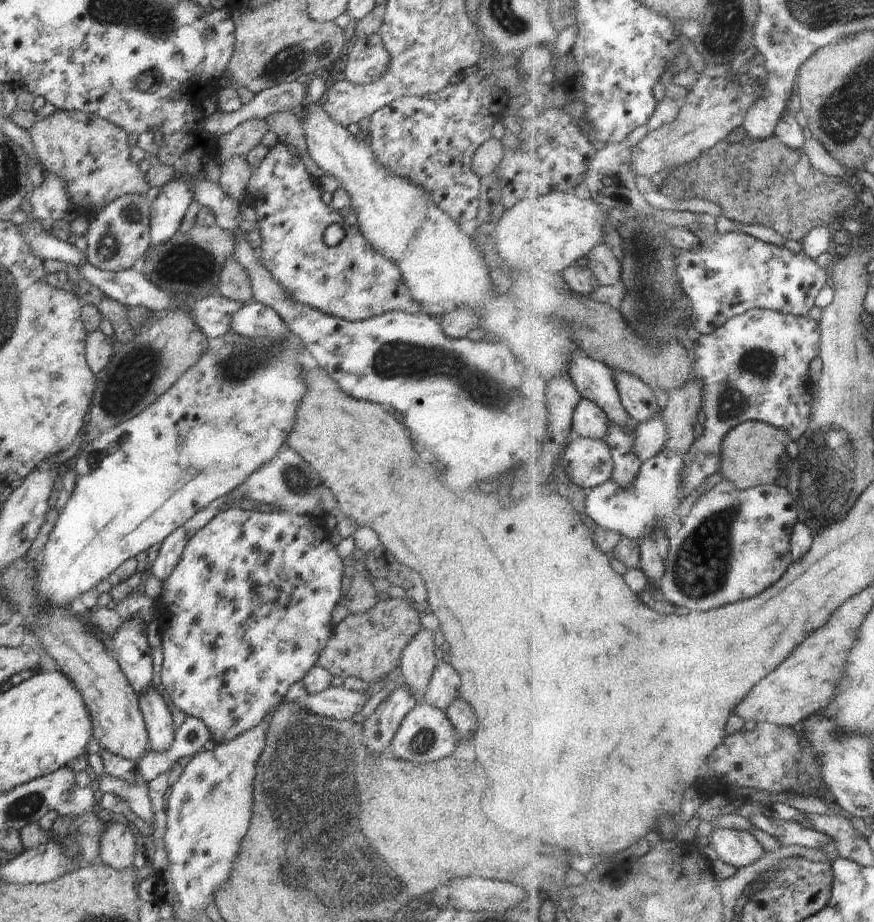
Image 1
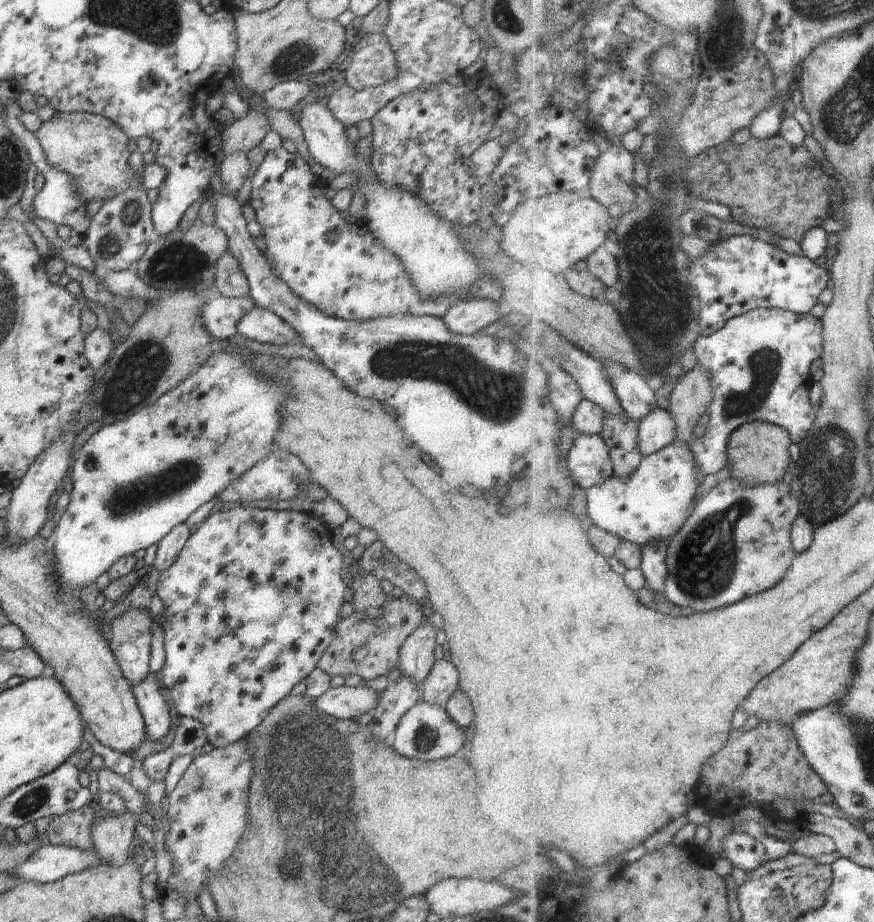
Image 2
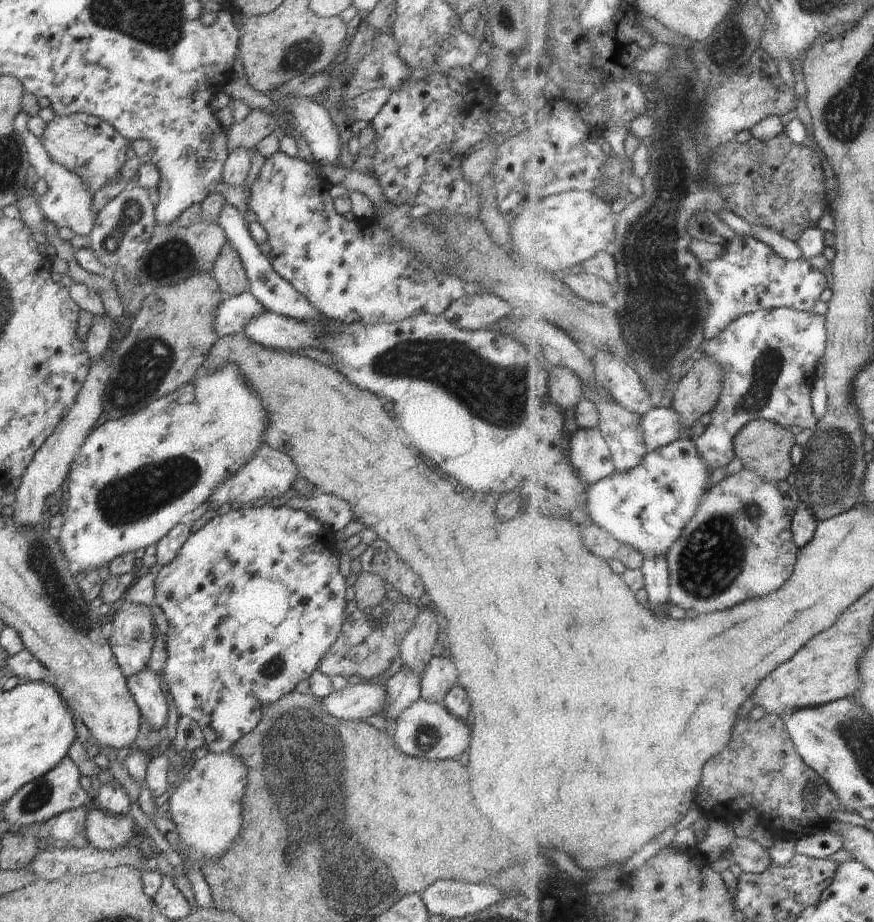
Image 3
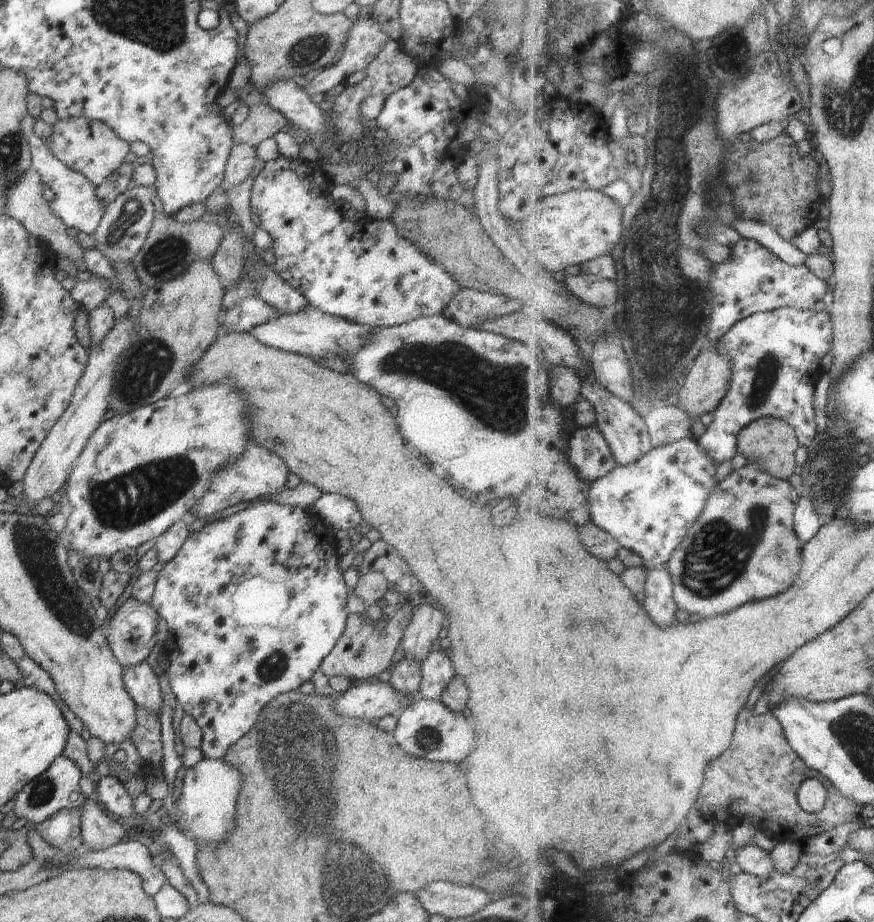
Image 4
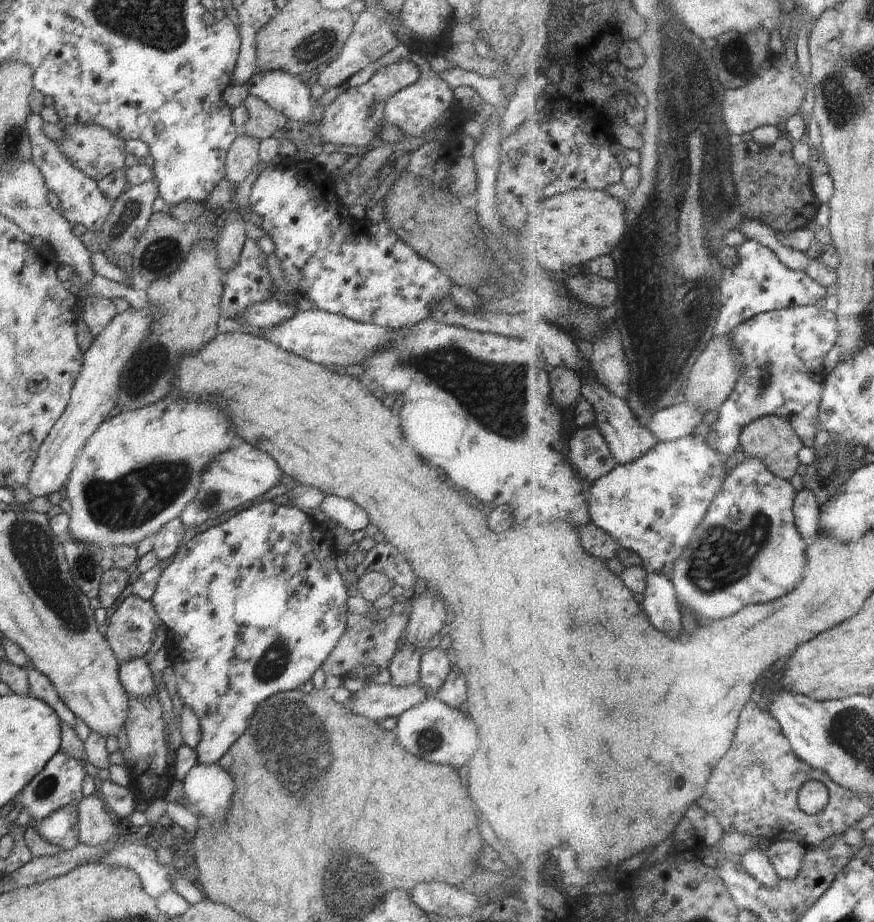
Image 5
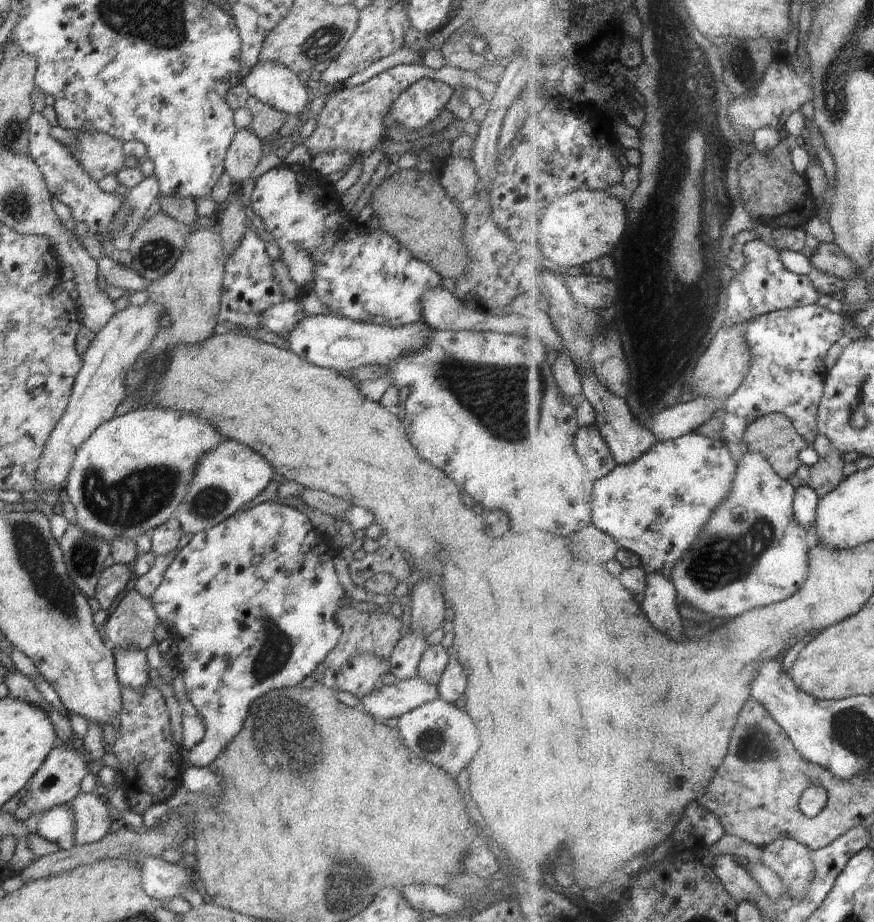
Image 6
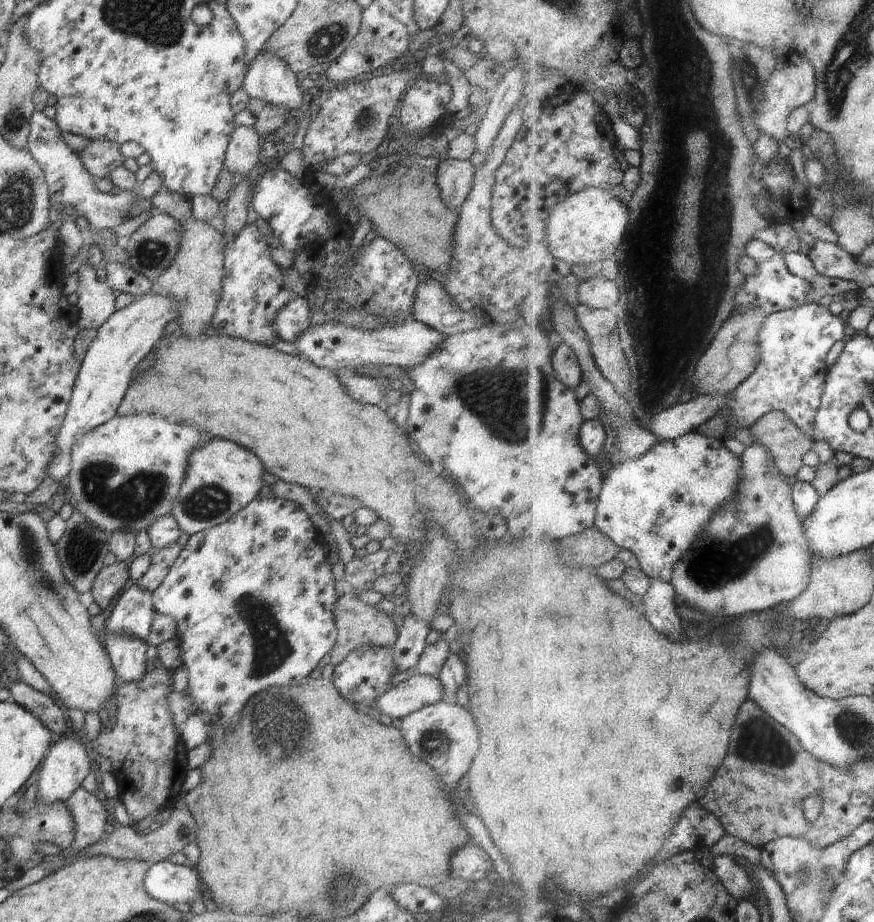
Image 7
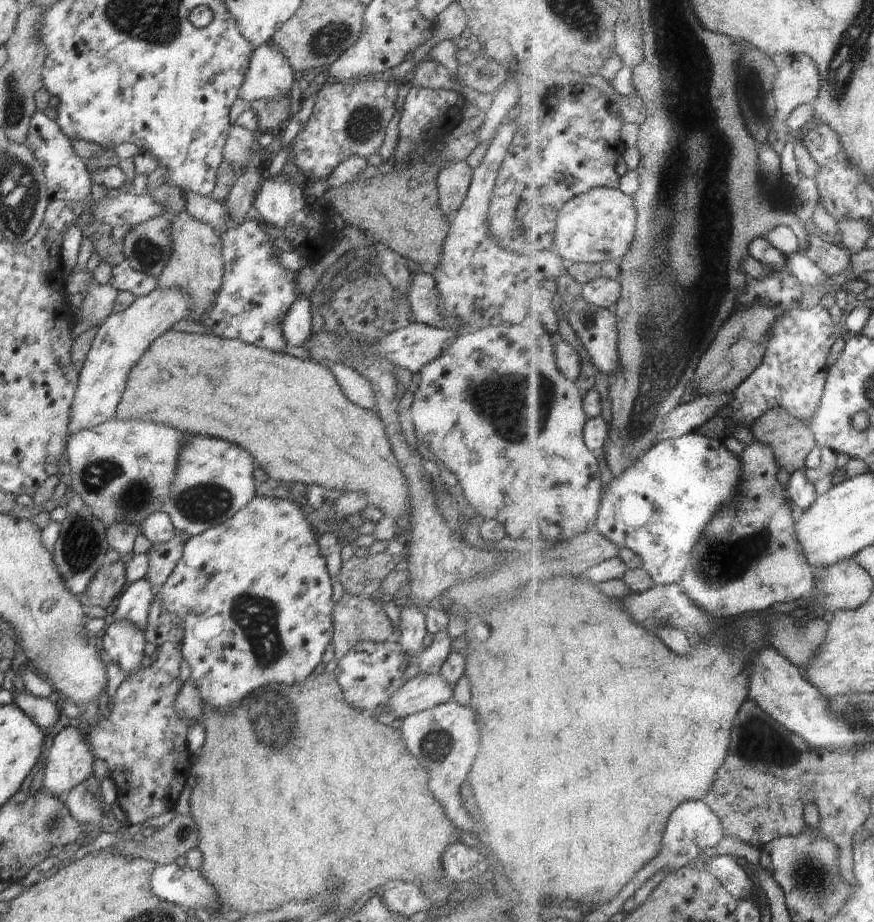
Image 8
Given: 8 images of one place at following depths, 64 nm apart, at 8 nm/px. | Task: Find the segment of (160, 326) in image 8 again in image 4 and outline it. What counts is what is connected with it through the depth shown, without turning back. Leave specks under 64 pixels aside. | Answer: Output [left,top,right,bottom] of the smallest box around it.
[17,316,138,512]

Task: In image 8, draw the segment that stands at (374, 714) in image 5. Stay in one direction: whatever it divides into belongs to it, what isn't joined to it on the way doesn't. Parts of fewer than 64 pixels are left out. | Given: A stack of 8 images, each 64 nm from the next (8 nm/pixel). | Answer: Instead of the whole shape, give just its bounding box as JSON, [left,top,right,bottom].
[386,672,453,719]

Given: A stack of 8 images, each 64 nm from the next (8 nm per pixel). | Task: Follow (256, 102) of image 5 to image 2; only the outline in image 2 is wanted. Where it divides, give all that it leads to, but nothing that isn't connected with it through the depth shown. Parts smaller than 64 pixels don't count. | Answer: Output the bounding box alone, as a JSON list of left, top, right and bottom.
[222,112,271,156]

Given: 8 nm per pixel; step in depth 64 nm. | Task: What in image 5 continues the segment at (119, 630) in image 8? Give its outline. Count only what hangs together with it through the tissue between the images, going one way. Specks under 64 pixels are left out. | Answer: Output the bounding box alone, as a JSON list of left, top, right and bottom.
[119,658,158,698]

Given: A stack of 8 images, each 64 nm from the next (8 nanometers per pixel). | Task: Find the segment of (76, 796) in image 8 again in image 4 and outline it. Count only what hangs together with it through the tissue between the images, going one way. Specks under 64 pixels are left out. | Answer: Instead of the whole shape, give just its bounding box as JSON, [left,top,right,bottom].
[80,799,126,850]

